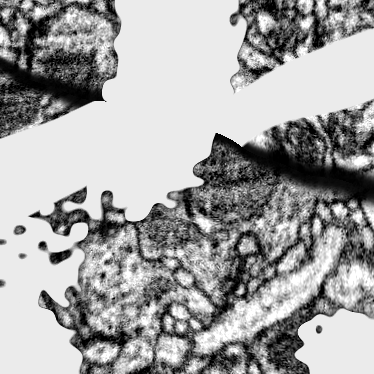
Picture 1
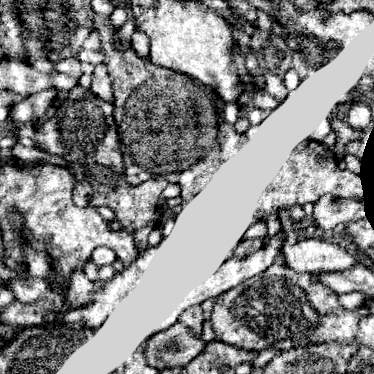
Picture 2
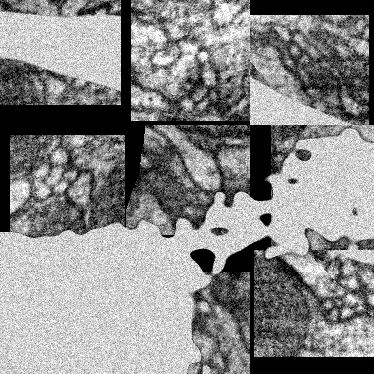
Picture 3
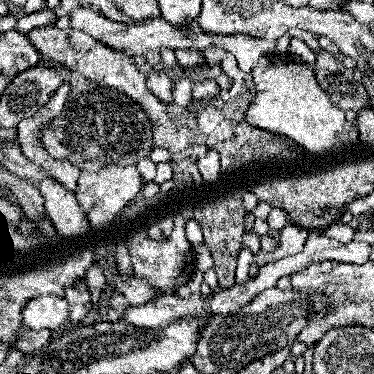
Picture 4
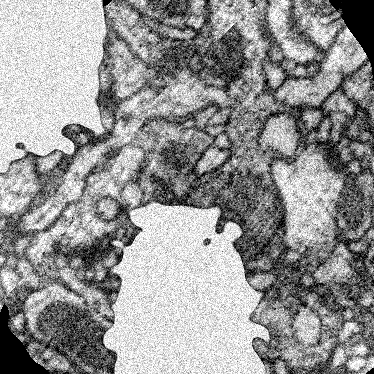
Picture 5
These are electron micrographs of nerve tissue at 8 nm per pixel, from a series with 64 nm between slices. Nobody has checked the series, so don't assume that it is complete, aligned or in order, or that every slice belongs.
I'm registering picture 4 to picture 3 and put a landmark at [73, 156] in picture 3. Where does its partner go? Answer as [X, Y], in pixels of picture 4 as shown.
[177, 159]

